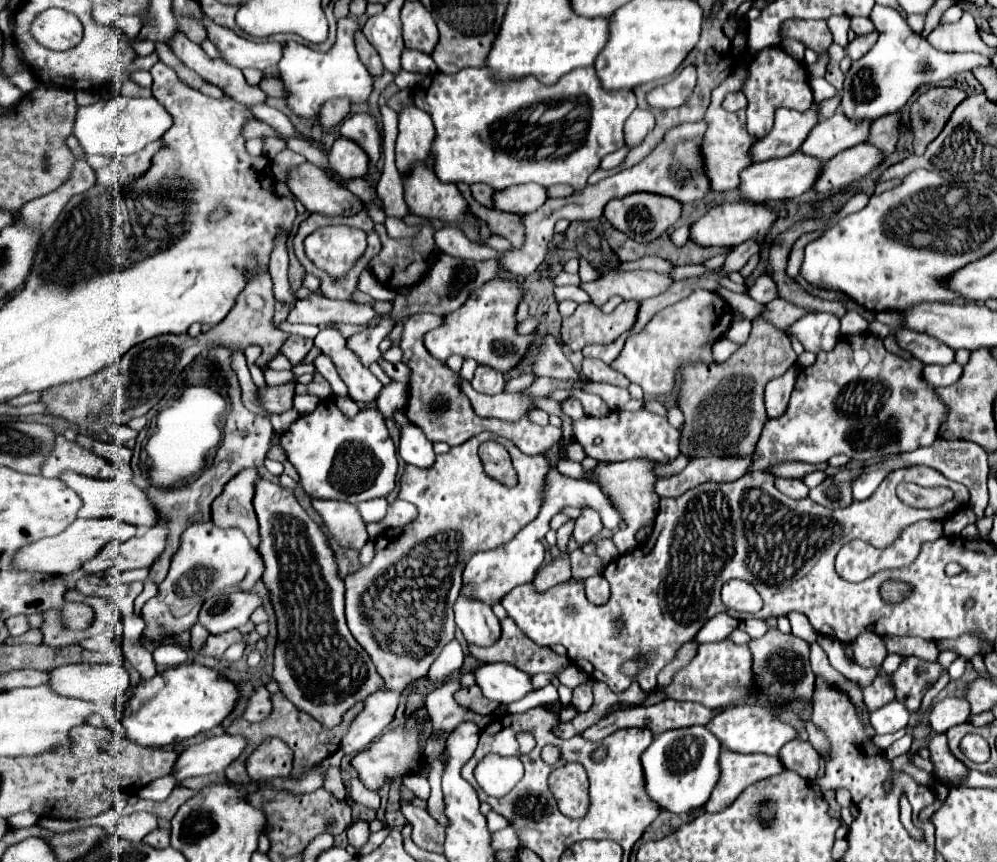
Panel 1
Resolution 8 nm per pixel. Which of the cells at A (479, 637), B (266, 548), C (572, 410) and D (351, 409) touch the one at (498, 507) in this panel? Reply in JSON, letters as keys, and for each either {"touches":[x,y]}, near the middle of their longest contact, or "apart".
{"A":{"touches":[454,610]},"B":{"touches":[354,636]},"C":"apart","D":"apart"}

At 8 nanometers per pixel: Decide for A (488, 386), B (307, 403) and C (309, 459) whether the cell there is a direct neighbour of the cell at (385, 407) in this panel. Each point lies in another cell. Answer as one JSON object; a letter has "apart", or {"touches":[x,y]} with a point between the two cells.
{"A":"apart","B":"apart","C":{"touches":[381,413]}}

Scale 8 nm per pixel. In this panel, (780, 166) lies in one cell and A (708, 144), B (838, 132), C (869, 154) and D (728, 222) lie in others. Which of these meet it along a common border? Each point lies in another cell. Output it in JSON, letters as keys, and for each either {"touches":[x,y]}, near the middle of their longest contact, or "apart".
{"A":{"touches":[741,172]},"B":{"touches":[811,156]},"C":{"touches":[817,177]},"D":{"touches":[754,204]}}

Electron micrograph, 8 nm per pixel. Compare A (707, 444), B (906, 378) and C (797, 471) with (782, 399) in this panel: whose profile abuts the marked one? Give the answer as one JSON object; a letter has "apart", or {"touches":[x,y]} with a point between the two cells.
{"A":{"touches":[765,387]},"B":{"touches":[789,399]},"C":"apart"}

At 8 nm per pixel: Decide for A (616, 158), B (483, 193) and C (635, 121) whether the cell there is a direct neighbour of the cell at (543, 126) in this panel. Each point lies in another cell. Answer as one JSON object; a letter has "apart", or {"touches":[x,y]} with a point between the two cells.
{"A":{"touches":[608,154]},"B":{"touches":[484,183]},"C":{"touches":[624,124]}}

